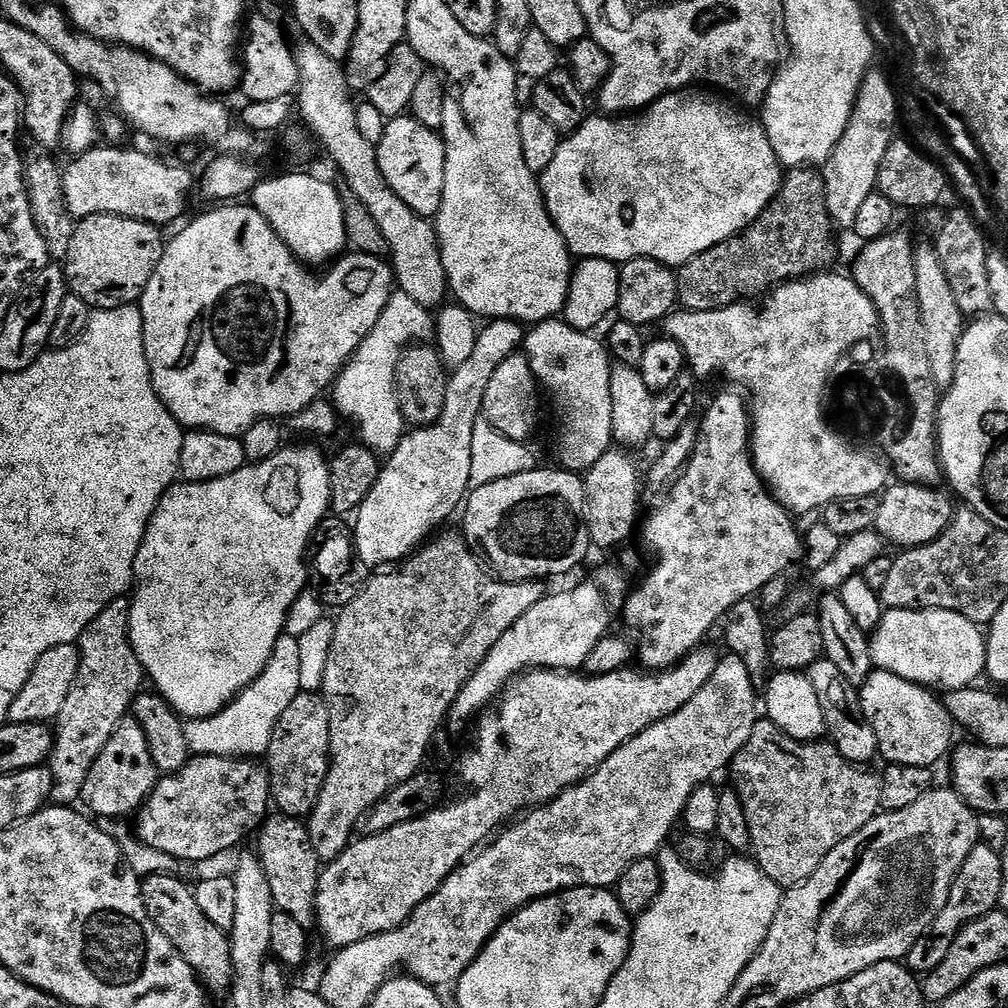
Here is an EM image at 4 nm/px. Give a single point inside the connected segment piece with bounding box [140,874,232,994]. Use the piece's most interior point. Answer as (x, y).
(176, 910)

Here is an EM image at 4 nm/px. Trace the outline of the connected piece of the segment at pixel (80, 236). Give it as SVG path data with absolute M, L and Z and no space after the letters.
M88 216L77 223L74 238L70 238L70 250L63 257L62 275L66 281L69 293L82 298L93 310L106 308L127 308L135 305L140 295L146 290L150 278L158 270L158 262L164 253L166 236L154 224L147 224L141 220L131 220L125 216Z

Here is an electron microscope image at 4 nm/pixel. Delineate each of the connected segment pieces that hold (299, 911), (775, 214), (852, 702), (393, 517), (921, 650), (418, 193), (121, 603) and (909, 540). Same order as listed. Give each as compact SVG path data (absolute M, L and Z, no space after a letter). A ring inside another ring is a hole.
M272 814L265 819L259 829L258 837L260 842L256 846L262 868L266 870L266 882L270 882L270 894L272 903L279 911L290 914L298 926L309 930L316 928L316 895L318 894L318 882L322 871L322 861L320 855L314 850L310 842L307 823L303 819L295 816L285 816L283 814Z
M806 168L789 169L778 196L751 226L680 266L677 299L687 311L703 312L755 299L780 283L825 271L838 252L834 234L823 177Z
M827 658L815 660L811 668L807 669L806 675L818 694L818 702L824 707L827 739L840 751L844 760L861 766L871 765L871 760L877 759L880 743L878 734L874 734L870 722L856 711L860 706L857 685L851 684L842 674L842 670L838 670L838 666L834 666L834 662L830 662ZM848 708L853 708L853 712Z
M495 320L489 325L479 331L470 358L462 362L462 366L453 369L449 375L441 415L437 421L429 426L413 429L412 434L404 434L399 446L389 454L381 467L375 486L371 488L365 502L357 509L354 518L356 526L352 529L352 536L356 555L365 567L381 568L390 563L399 563L411 555L436 526L446 521L455 510L457 513L463 505L471 489L474 427L482 416L484 395L500 364L509 356L516 354L526 339L525 325L518 320Z
M889 608L882 615L879 626L870 638L873 665L881 671L898 674L907 681L914 681L931 689L954 689L971 687L979 675L987 669L987 639L979 625L956 611L945 608Z
M401 114L385 123L382 142L376 145L376 153L382 178L386 178L390 190L394 190L394 194L402 198L402 202L406 202L406 206L410 206L410 210L414 210L419 216L436 217L442 206L448 157L441 133L422 126L411 115Z
M127 599L113 600L80 635L80 672L66 698L66 706L62 706L54 724L54 743L50 757L54 785L51 799L57 805L72 806L81 799L92 763L106 742L110 742L122 718L129 715L134 698L141 695L140 683L145 683L146 673L128 636L129 607Z
M889 483L879 497L875 531L889 545L897 544L897 549L900 550L921 548L923 544L934 542L946 531L954 515L953 497L947 491L939 492L936 488L938 487L925 486L923 483Z

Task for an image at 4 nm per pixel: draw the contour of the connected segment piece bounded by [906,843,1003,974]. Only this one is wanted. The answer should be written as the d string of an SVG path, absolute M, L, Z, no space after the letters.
M977 844L974 850L970 850L970 858L962 862L952 883L950 898L946 898L946 906L942 906L938 918L930 922L926 934L922 934L922 938L918 938L914 946L910 946L910 954L906 957L907 967L917 974L927 974L934 970L934 966L939 966L946 958L946 954L950 954L950 946L954 946L954 938L958 938L963 928L988 912L997 911L1002 894L1002 882L1001 854L990 850L986 844Z

